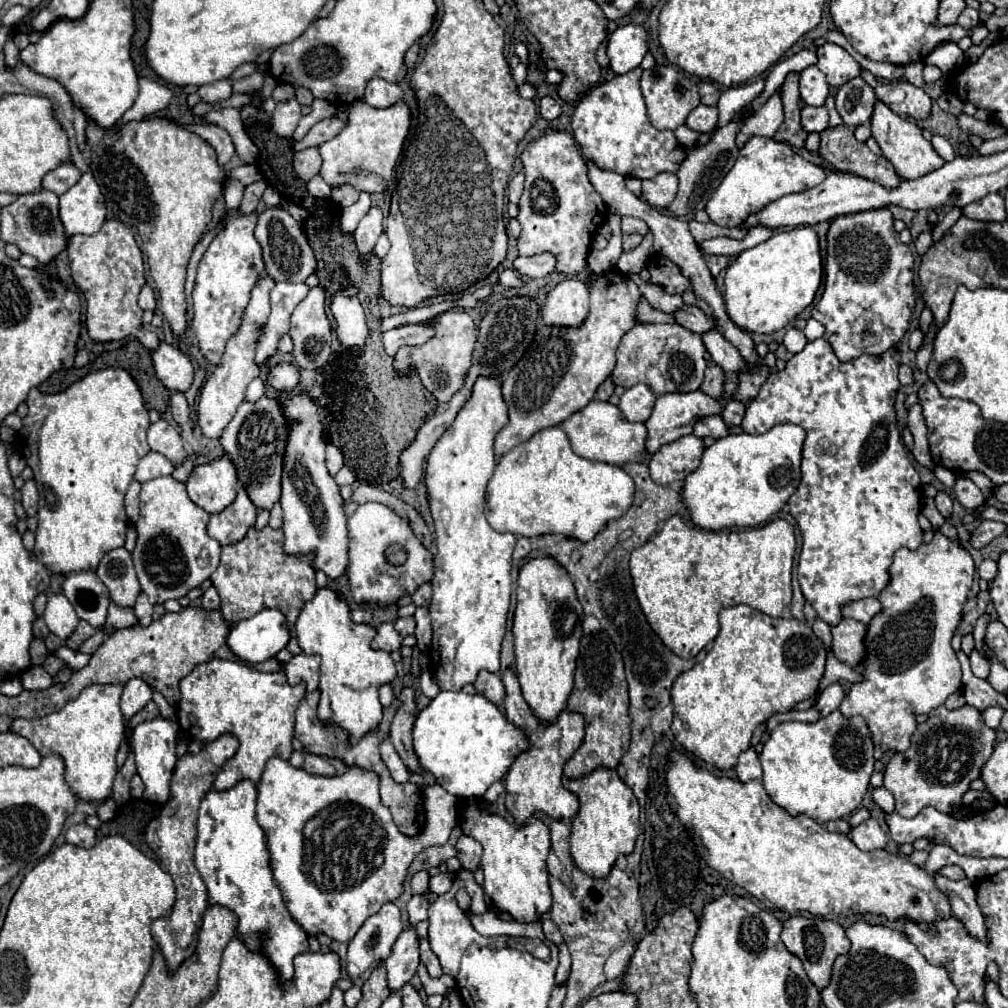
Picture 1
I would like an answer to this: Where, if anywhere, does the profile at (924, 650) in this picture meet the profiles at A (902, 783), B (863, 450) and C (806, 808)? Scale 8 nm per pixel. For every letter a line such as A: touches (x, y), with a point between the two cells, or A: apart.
A: touches (910, 741)
B: touches (892, 562)
C: touches (864, 721)

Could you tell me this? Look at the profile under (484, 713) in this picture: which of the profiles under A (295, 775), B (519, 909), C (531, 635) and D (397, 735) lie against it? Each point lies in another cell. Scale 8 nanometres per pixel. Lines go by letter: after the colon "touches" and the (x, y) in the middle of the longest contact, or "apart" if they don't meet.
A: touches (442, 786)
B: touches (472, 798)
C: apart
D: touches (413, 745)

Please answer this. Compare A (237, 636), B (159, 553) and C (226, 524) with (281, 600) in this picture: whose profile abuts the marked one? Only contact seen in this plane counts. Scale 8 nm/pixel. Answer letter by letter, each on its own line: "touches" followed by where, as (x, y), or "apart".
A: touches (265, 609)
B: touches (218, 564)
C: touches (240, 540)

